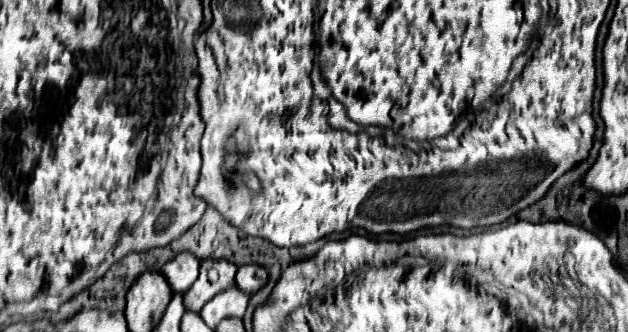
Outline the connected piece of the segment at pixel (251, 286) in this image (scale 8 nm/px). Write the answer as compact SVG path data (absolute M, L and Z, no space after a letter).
M245 264L239 268L237 276L235 276L235 284L239 290L247 292L249 296L259 292L269 280L269 272L265 268L261 268L259 264Z

